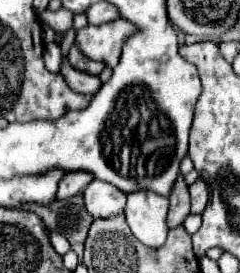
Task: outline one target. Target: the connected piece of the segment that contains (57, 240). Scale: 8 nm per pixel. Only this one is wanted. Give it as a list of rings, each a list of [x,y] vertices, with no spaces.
[[[47,229],[47,234],[52,246],[57,253],[63,256],[70,250],[70,243],[68,242],[66,237],[64,237],[64,235],[58,232],[51,231],[49,229]]]

